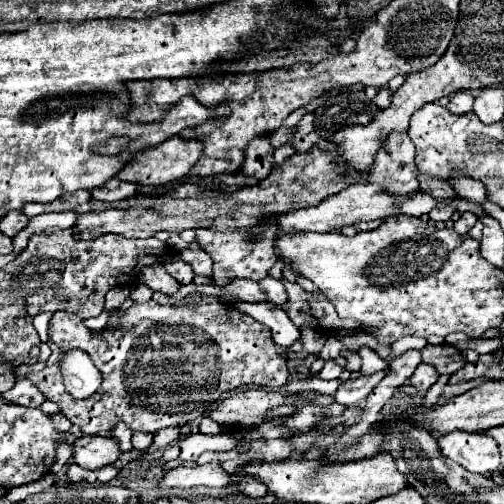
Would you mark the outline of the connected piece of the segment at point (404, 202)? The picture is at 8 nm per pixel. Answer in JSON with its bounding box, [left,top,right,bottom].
[280,184,436,232]

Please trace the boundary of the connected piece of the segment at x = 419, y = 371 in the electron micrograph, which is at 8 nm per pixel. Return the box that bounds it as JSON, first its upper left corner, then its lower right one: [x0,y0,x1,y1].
[408,364,438,392]

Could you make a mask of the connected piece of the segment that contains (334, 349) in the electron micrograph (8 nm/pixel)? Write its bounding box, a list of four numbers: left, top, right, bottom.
[320,336,342,360]

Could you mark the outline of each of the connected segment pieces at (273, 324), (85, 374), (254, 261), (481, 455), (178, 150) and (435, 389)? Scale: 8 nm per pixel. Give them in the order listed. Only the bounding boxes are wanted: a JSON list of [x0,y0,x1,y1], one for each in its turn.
[[234,302,300,346],[58,350,102,398],[196,216,278,284],[438,432,500,474],[118,136,202,186],[423,382,444,406]]

